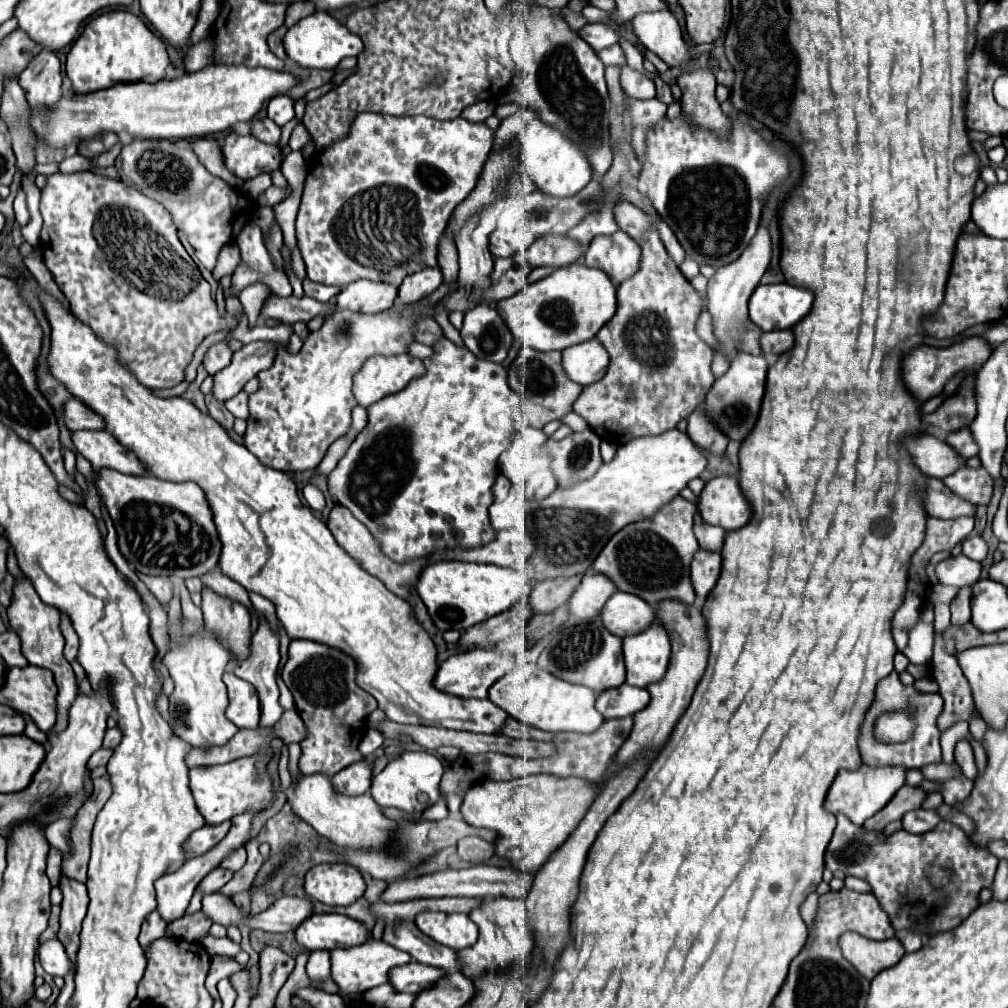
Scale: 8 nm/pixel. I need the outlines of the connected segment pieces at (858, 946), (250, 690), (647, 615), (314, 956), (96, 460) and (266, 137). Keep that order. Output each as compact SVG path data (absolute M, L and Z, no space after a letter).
M855 932L843 934L839 938L839 948L843 956L855 966L855 970L867 980L873 980L881 970L895 966L905 954L897 938L877 942Z
M225 672L223 682L229 690L227 718L237 728L257 728L259 724L259 698L253 684L237 678L233 672Z
M615 592L601 610L603 626L619 638L645 630L651 624L651 618L655 618L653 606L647 606L647 602L635 598L635 594L623 592Z
M319 950L319 952L311 952L309 960L307 960L307 976L309 976L309 988L319 990L319 984L331 978L331 964L329 964L329 952L327 950Z
M77 430L77 432L71 432L71 440L73 440L77 452L83 454L93 464L95 472L101 468L113 468L123 474L145 474L145 468L135 458L135 454L125 450L119 442L115 442L115 438L107 430Z
M265 118L265 120L255 120L255 122L251 122L251 134L253 134L255 138L259 138L261 142L275 146L275 144L279 142L279 138L281 138L281 128L279 128L273 120Z

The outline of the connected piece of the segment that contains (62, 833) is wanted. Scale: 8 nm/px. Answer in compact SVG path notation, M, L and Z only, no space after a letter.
M63 820L63 822L51 822L45 830L45 836L49 840L51 846L59 848L63 854L67 852L67 834L71 828L71 820Z

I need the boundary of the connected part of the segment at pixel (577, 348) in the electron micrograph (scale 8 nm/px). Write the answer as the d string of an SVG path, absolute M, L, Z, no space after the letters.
M597 338L575 344L563 350L563 370L581 386L599 382L607 372L607 350Z

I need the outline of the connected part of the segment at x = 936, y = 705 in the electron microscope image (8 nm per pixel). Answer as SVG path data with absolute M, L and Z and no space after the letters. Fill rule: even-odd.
M891 672L877 690L875 702L871 704L871 710L865 716L861 738L859 738L859 748L861 748L861 758L867 766L903 766L903 768L921 768L925 764L941 762L941 730L937 728L937 718L943 712L943 698L939 694L921 694L913 686L903 686L899 680L897 672ZM887 712L909 712L915 722L915 732L909 740L897 742L897 744L883 744L875 738L873 734L873 724L881 714Z

